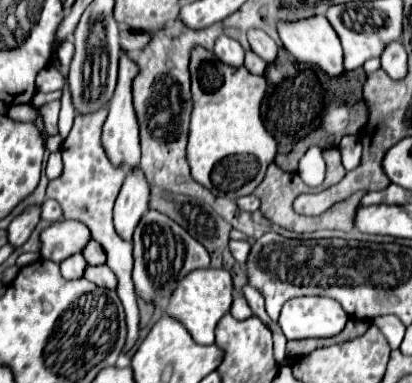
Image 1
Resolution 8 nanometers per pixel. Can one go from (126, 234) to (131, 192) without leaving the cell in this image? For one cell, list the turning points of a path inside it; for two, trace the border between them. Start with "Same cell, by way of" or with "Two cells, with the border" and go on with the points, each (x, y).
Same cell, by way of (129, 207)

